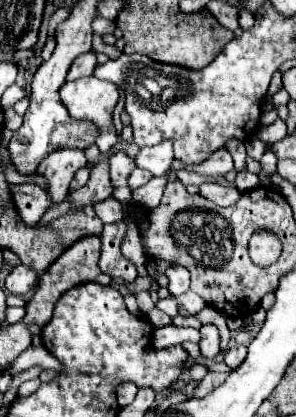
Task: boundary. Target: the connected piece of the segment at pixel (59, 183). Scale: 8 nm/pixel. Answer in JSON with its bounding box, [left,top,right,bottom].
[36,150,88,204]

